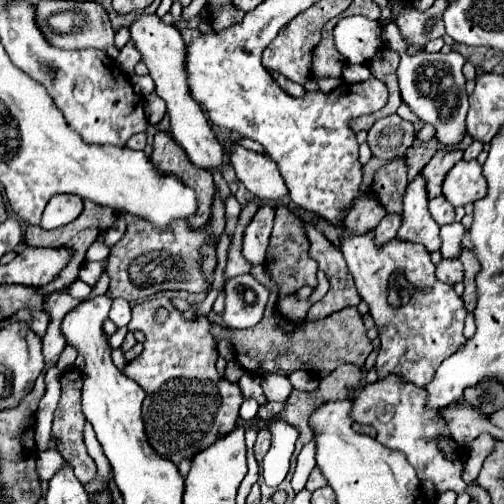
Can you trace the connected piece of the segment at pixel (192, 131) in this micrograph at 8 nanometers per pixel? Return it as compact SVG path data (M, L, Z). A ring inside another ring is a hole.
M141 16L131 24L131 38L135 42L135 48L141 52L143 62L149 68L149 76L155 83L155 92L167 102L167 112L171 116L171 134L177 140L177 144L183 146L191 162L195 162L199 168L221 168L223 158L223 146L215 138L213 128L209 126L201 104L191 96L189 82L187 82L187 56L185 56L185 42L175 26L163 24L161 18L153 16Z

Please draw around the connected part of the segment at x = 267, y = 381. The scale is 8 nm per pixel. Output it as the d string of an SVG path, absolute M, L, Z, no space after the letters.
M271 372L261 376L261 388L263 388L263 394L267 396L267 400L271 400L271 402L283 402L285 398L289 398L289 394L293 390L287 376L271 374Z

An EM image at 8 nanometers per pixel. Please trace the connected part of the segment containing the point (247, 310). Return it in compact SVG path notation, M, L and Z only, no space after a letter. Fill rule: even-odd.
M235 276L225 282L225 310L219 318L229 328L251 328L263 318L269 290L253 276Z

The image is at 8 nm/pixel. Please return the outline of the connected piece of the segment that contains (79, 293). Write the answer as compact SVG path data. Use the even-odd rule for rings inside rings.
M75 280L73 284L71 284L71 288L69 288L69 294L73 296L73 298L85 298L85 294L91 294L91 286L89 284L85 284L83 280Z

